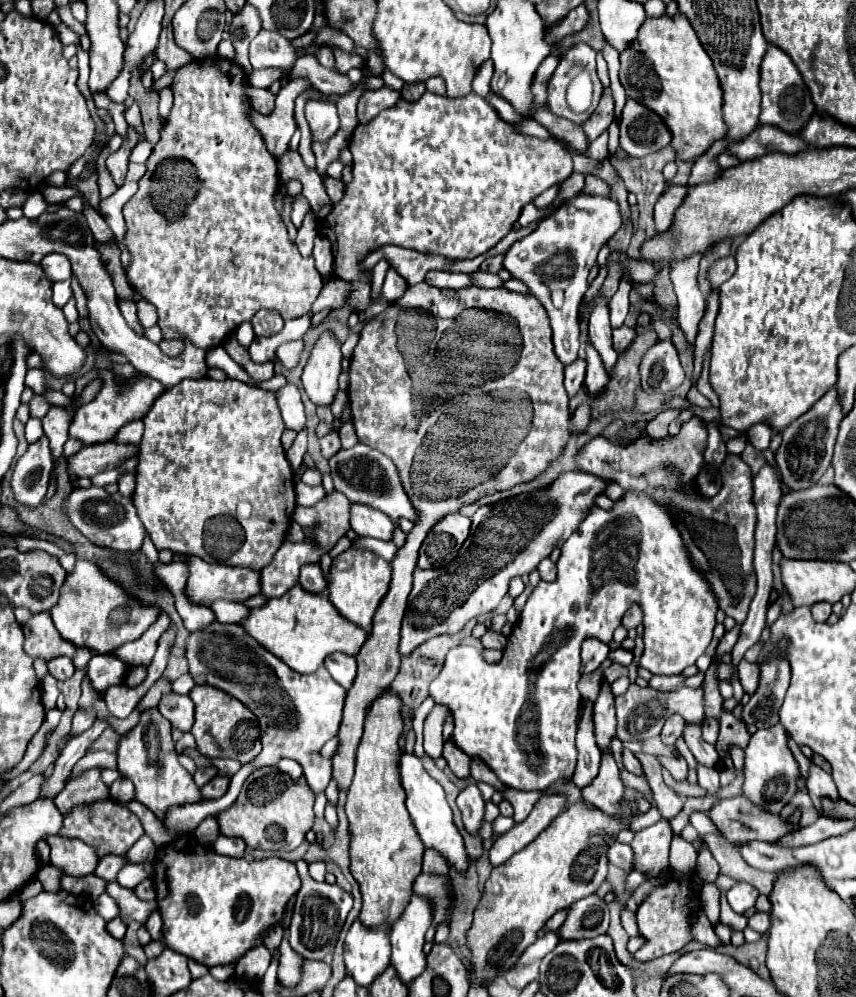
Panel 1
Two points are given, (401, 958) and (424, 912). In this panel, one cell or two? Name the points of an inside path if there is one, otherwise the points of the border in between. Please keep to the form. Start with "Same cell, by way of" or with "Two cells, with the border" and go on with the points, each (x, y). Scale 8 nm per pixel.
Same cell, by way of (414, 935)

